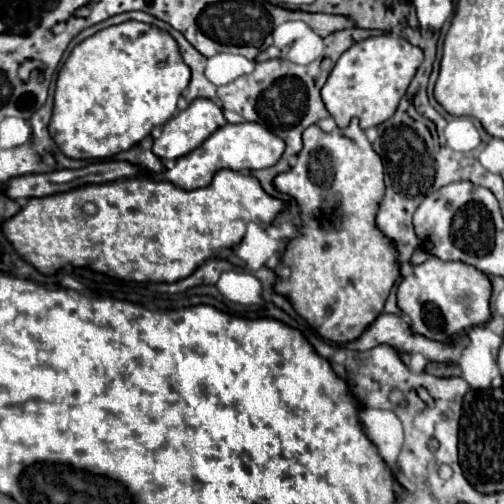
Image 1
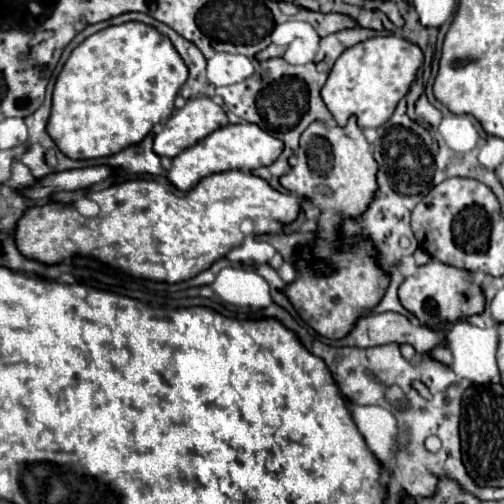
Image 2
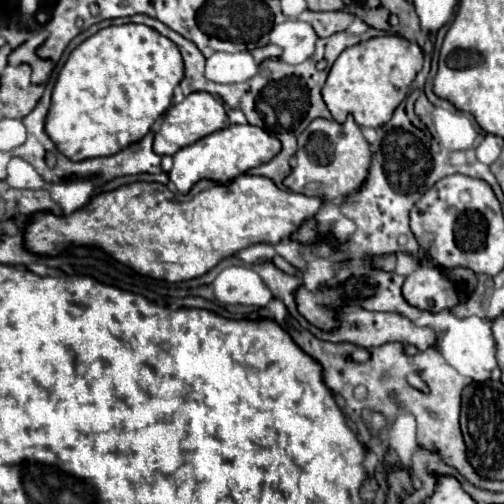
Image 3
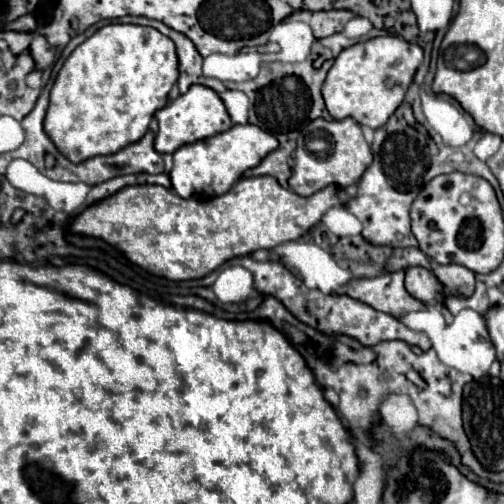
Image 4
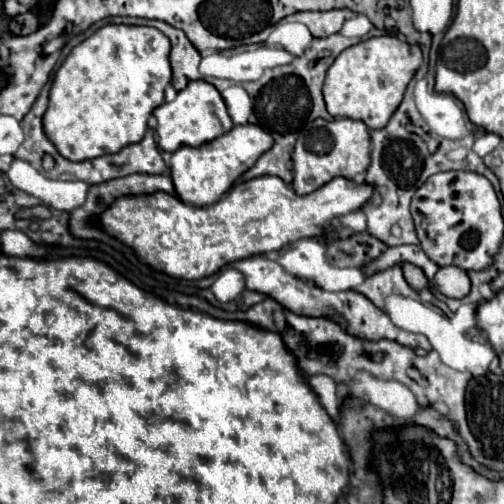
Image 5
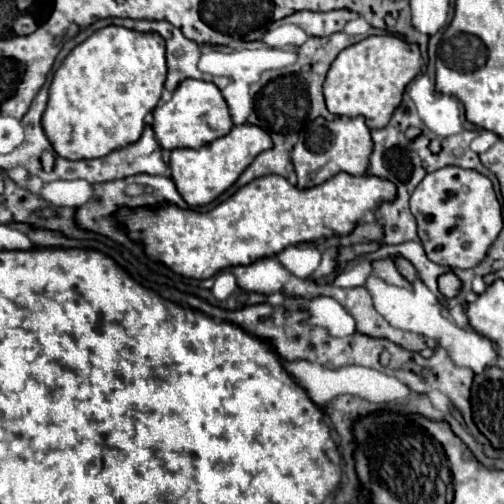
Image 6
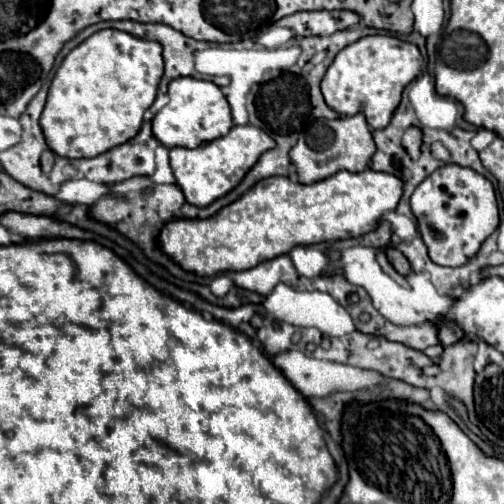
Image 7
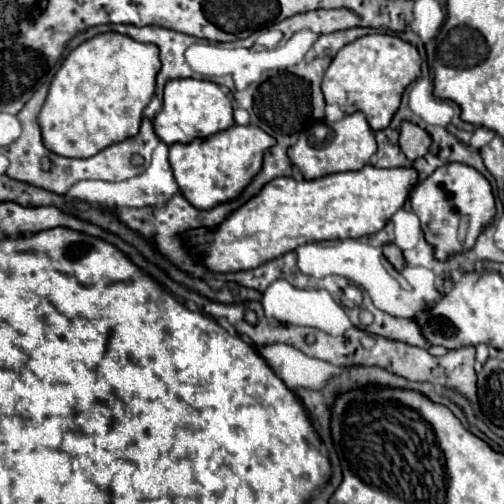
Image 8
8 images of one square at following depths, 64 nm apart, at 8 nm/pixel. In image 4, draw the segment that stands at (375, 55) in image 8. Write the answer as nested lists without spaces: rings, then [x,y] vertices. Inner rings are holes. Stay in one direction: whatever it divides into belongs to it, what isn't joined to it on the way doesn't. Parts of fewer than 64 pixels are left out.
[[[380,36],[358,42],[340,52],[322,86],[322,96],[332,118],[354,118],[360,126],[382,128],[394,110],[402,104],[406,90],[422,64],[422,48],[406,42],[402,36]]]

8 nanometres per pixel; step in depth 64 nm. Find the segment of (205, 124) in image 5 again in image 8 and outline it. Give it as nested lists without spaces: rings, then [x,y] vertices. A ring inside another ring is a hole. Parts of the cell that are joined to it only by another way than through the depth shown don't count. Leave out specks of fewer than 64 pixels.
[[[178,78],[166,84],[164,108],[154,118],[154,132],[164,144],[188,144],[196,138],[210,138],[222,130],[228,130],[230,126],[234,126],[232,104],[218,84],[194,78]]]

